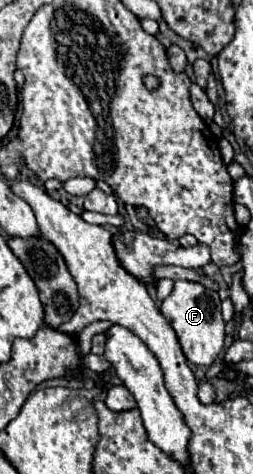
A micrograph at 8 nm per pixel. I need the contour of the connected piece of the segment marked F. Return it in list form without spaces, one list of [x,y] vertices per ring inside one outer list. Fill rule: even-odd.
[[[174,281],[174,289],[168,299],[162,301],[160,313],[176,331],[180,347],[190,363],[210,365],[224,347],[224,321],[220,313],[220,297],[214,289],[196,281]]]

